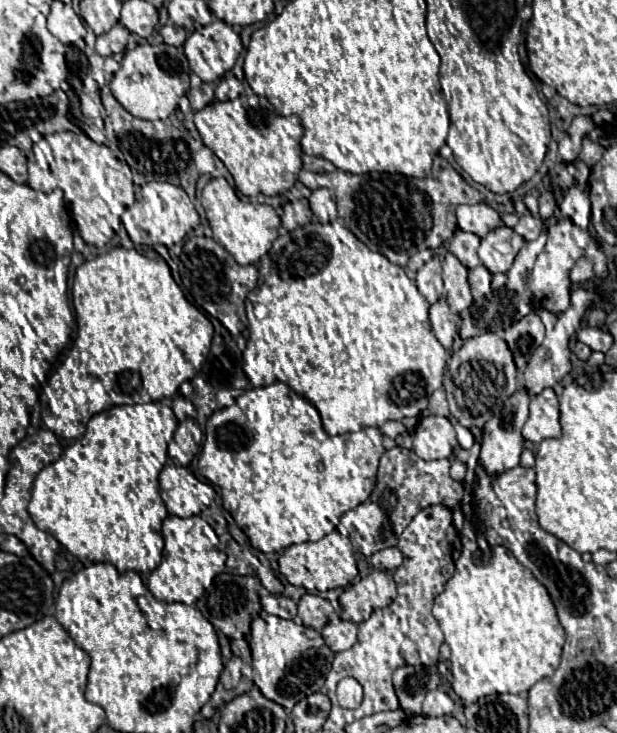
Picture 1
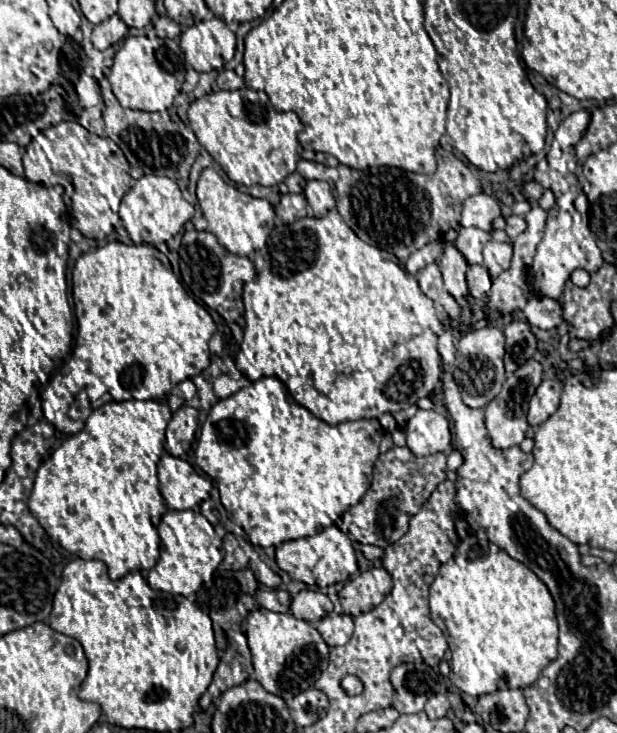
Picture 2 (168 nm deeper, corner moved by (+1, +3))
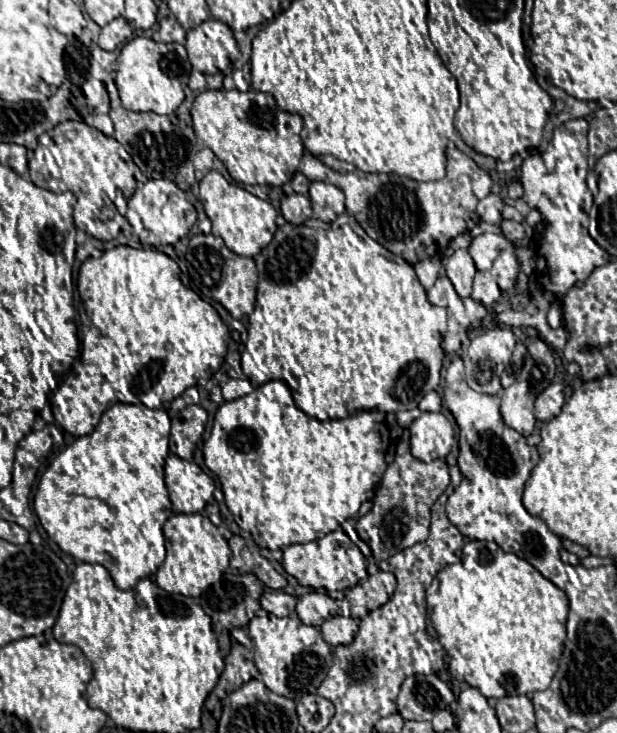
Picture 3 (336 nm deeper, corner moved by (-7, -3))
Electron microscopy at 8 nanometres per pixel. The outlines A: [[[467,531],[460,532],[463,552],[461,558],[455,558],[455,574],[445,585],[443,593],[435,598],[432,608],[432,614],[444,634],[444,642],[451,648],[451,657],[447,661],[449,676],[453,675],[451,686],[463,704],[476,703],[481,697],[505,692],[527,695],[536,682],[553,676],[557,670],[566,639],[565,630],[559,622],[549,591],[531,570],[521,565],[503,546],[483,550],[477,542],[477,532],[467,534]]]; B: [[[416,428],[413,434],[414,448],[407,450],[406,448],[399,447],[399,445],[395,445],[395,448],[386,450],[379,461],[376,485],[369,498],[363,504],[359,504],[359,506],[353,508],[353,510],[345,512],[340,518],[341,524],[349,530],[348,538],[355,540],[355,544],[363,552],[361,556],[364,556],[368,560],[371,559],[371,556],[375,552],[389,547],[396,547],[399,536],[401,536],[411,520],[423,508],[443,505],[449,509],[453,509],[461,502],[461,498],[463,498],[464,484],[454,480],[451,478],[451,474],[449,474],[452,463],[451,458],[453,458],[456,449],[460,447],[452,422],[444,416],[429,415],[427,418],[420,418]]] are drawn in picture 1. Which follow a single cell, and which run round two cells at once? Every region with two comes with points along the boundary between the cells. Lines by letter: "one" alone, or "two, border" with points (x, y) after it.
A: one
B: two, border (412, 450), (421, 458), (427, 460), (450, 459)

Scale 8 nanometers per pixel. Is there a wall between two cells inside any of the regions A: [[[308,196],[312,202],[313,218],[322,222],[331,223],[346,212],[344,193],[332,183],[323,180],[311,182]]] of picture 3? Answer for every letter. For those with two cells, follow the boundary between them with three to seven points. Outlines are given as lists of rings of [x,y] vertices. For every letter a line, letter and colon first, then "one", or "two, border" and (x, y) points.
A: one

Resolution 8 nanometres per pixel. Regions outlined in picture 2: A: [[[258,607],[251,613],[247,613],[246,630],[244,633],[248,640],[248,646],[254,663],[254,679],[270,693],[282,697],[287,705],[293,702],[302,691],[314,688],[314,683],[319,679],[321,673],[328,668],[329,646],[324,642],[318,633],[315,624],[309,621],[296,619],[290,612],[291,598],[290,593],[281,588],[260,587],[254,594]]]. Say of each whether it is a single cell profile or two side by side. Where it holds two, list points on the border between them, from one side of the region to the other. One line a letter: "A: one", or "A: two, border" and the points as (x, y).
A: two, border (258, 607), (276, 612), (289, 612)

